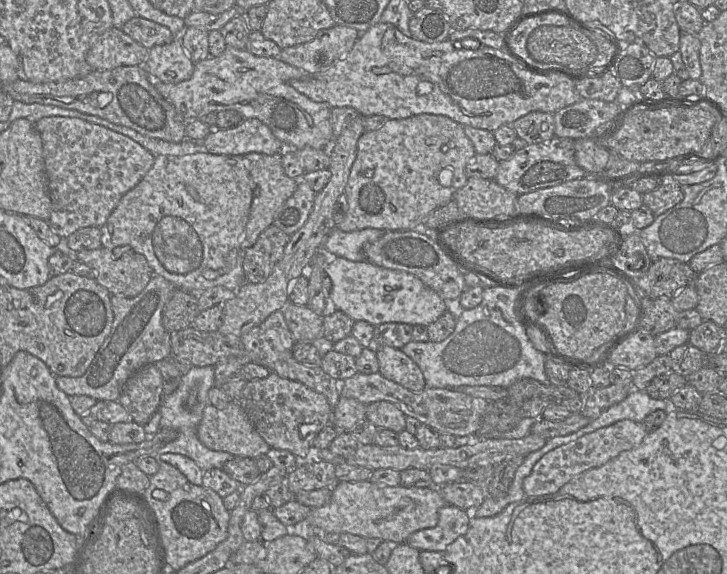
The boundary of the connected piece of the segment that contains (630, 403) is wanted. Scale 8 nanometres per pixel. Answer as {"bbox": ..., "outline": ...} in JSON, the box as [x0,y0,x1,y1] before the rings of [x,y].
{"bbox":[578,389,671,438],"outline":[[[633,389],[624,400],[611,406],[597,419],[579,429],[578,438],[624,419],[643,422],[650,413],[656,410],[666,410],[667,415],[669,408],[671,408],[669,400],[657,400],[650,397],[645,390]]]}

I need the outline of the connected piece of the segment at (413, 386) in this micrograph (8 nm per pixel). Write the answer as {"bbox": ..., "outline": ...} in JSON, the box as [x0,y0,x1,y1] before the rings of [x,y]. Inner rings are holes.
{"bbox":[376,346,427,392],"outline":[[[382,346],[376,349],[379,373],[412,392],[427,388],[424,376],[418,365],[401,349]]]}

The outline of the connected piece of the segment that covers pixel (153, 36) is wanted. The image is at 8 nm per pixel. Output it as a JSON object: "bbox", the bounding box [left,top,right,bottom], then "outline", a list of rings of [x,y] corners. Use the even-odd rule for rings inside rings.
{"bbox":[122,16,175,49],"outline":[[[139,16],[127,21],[122,31],[147,49],[168,44],[175,39],[167,27]]]}

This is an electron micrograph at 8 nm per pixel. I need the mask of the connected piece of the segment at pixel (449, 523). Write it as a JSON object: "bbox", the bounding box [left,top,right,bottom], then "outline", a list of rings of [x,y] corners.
{"bbox":[406,504,472,552],"outline":[[[446,504],[439,510],[439,520],[435,527],[414,532],[406,543],[419,551],[442,552],[468,531],[472,512]]]}

